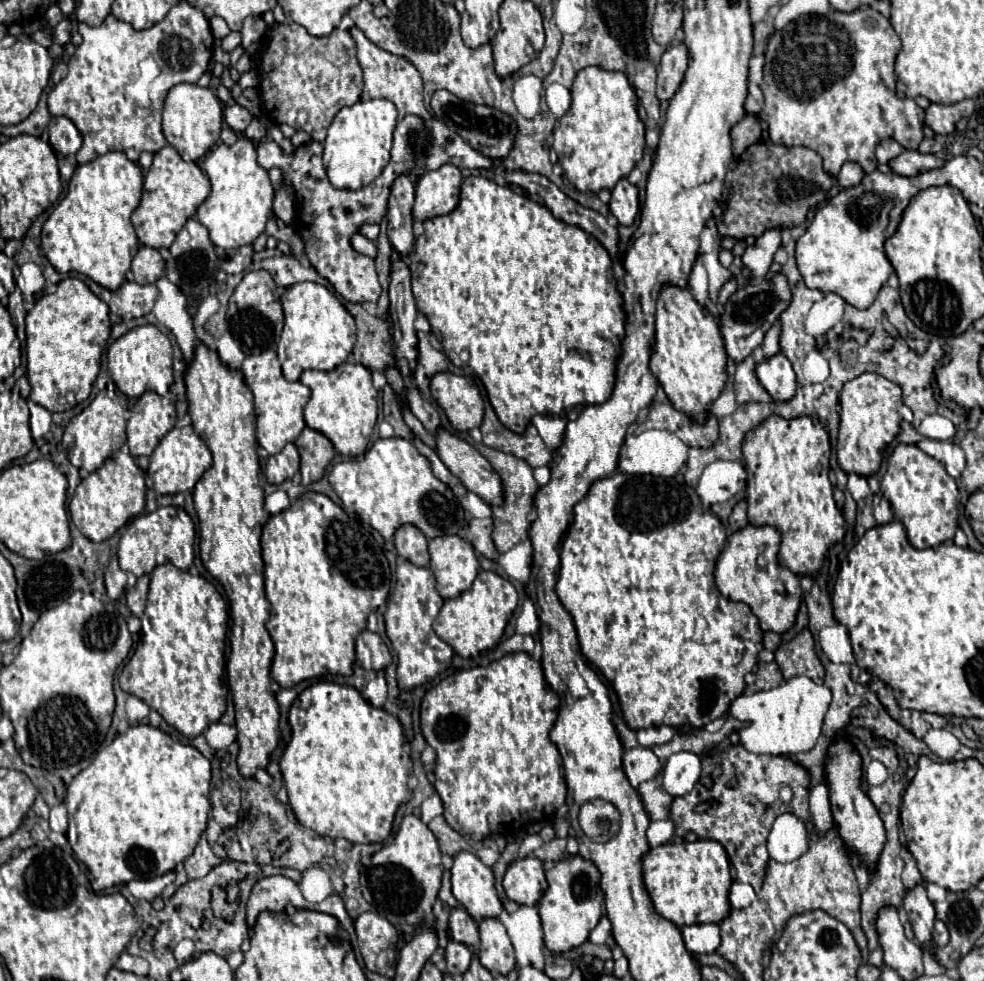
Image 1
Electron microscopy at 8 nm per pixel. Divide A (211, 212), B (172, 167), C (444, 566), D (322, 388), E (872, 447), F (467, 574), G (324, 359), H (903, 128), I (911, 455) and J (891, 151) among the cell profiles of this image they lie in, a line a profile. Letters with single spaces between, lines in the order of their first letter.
A
B
C F
D
E
G
H
I
J

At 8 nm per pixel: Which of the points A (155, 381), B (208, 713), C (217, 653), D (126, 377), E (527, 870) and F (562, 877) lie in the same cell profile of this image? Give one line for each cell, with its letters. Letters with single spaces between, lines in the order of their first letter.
A D
B C
E
F

